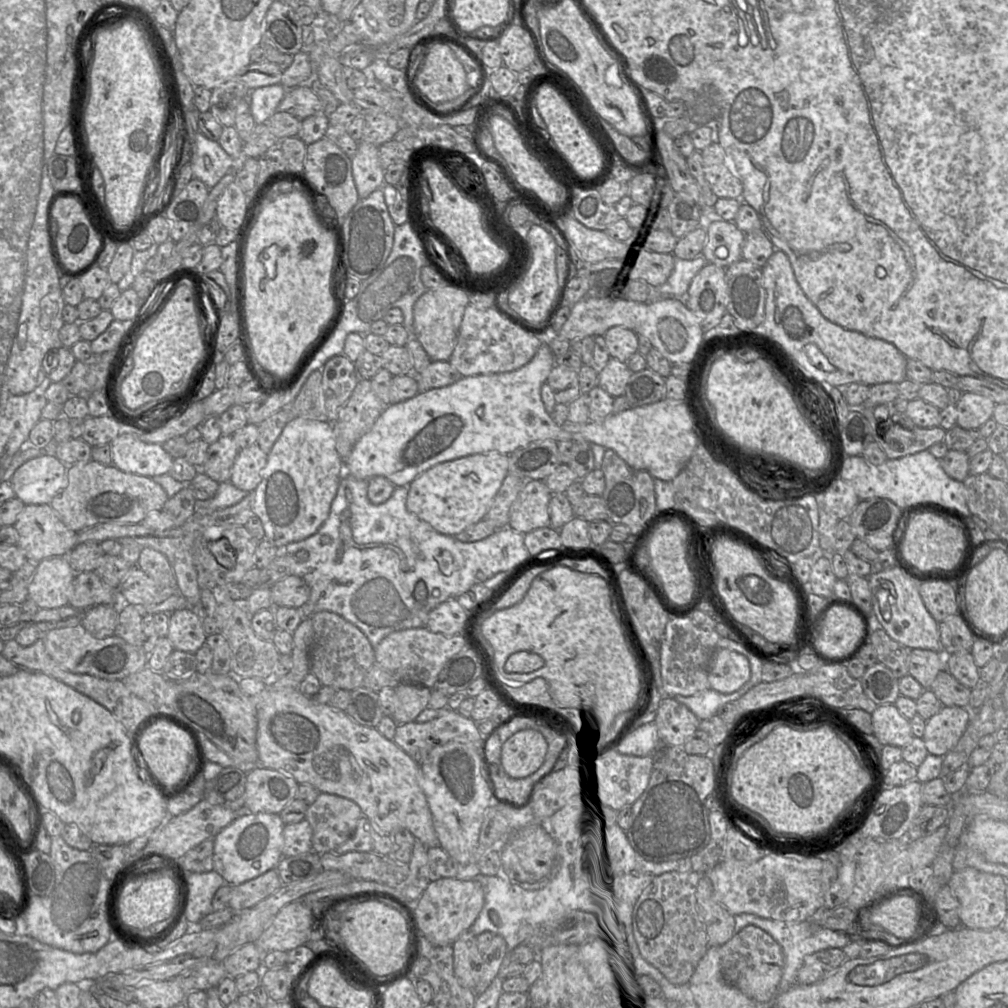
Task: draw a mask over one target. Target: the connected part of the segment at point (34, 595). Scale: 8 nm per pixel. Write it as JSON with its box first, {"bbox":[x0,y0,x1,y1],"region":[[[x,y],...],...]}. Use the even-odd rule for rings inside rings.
{"bbox":[28,557,76,609],"region":[[[67,557],[41,560],[29,583],[28,599],[40,609],[67,606],[76,574]]]}

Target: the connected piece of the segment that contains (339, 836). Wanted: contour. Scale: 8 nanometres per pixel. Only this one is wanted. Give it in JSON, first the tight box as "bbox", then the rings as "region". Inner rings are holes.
{"bbox":[306,793,362,855],"region":[[[320,793],[306,812],[312,829],[312,851],[318,855],[333,852],[352,837],[362,817],[360,807],[353,801]]]}

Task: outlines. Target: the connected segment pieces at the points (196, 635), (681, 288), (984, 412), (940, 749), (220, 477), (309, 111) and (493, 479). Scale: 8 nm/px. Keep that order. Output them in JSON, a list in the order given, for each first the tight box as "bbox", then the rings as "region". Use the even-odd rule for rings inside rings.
[{"bbox":[167,607,206,654],"region":[[[192,607],[170,613],[167,638],[175,650],[195,654],[206,644],[202,615]]]},{"bbox":[659,256,707,298],"region":[[[698,256],[692,260],[675,257],[675,266],[668,280],[659,287],[661,298],[684,298],[690,283],[698,272],[707,264],[707,260]]]},{"bbox":[955,393,995,430],"region":[[[962,393],[955,406],[957,425],[966,430],[978,430],[992,418],[995,403],[976,393]]]},{"bbox":[923,706,970,757],"region":[[[942,706],[940,711],[926,721],[923,740],[929,754],[943,757],[958,742],[970,719],[970,710],[964,707]]]},{"bbox":[200,435,239,483],"region":[[[222,435],[216,442],[209,444],[205,463],[200,470],[218,483],[230,481],[232,466],[238,452],[239,448],[232,436]]]},{"bbox":[277,85,324,120],"region":[[[300,85],[287,89],[277,112],[287,112],[302,120],[317,113],[324,113],[324,102],[308,85]]]},{"bbox":[407,451,508,536],"region":[[[498,451],[473,454],[435,465],[408,485],[407,509],[437,532],[456,536],[486,518],[508,472],[508,456]]]}]

